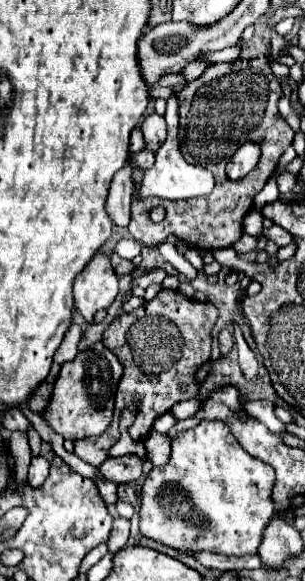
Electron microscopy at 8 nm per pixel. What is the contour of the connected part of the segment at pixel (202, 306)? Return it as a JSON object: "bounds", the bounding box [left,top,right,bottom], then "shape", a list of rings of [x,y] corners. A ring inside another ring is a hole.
{"bounds":[74,289,218,467],"shape":[[[162,289],[152,301],[146,301],[140,309],[116,315],[114,321],[102,333],[102,345],[110,349],[124,367],[122,381],[118,381],[114,419],[108,431],[102,433],[98,439],[90,437],[74,441],[74,453],[82,461],[100,467],[102,461],[108,459],[108,451],[120,435],[118,431],[120,413],[134,399],[138,401],[140,411],[136,415],[134,425],[130,427],[130,435],[132,439],[146,439],[148,433],[152,431],[152,423],[160,415],[168,413],[176,403],[196,397],[200,389],[196,371],[210,359],[212,329],[216,319],[218,309],[212,303],[188,299],[186,295],[174,289]],[[174,327],[180,331],[180,339],[174,339]]]}

